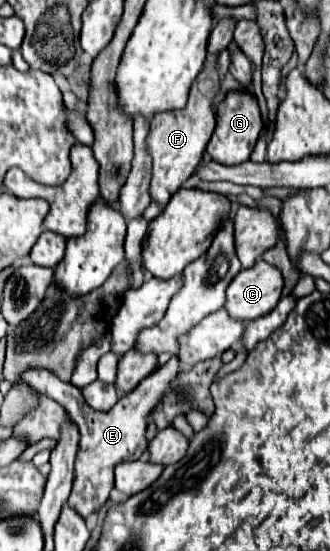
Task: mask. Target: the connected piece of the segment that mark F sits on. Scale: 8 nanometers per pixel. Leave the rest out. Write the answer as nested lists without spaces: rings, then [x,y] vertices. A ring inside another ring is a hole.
[[[214,60],[204,66],[200,76],[194,80],[190,88],[190,98],[186,108],[182,110],[170,110],[160,112],[150,120],[150,134],[146,138],[148,144],[148,156],[152,158],[152,176],[150,176],[150,198],[160,208],[164,208],[170,200],[170,196],[192,176],[196,164],[200,164],[200,158],[206,150],[206,144],[214,132],[216,120],[212,112],[212,98],[216,96],[220,88],[220,76],[214,70]],[[212,76],[212,82],[208,80]],[[210,84],[210,86],[206,86]]]

